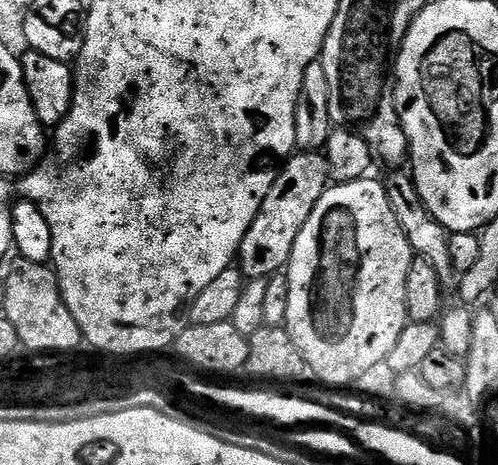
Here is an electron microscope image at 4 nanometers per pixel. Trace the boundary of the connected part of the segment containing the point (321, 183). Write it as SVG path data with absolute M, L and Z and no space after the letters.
M296 152L281 165L274 188L266 192L266 200L262 200L262 208L258 208L258 216L254 216L254 224L250 224L240 245L238 269L245 279L268 280L287 267L294 252L294 240L298 240L298 232L302 232L306 220L310 220L314 204L322 200L329 185L328 160L323 153Z

